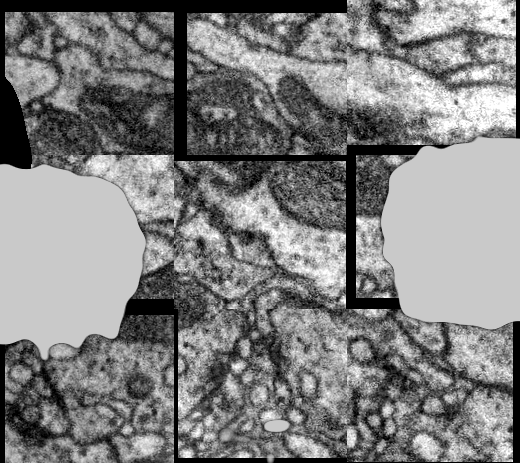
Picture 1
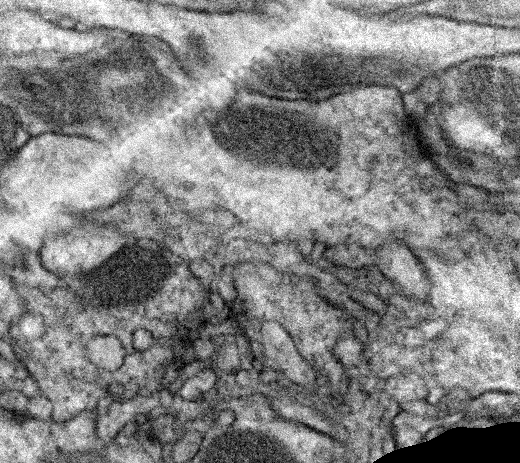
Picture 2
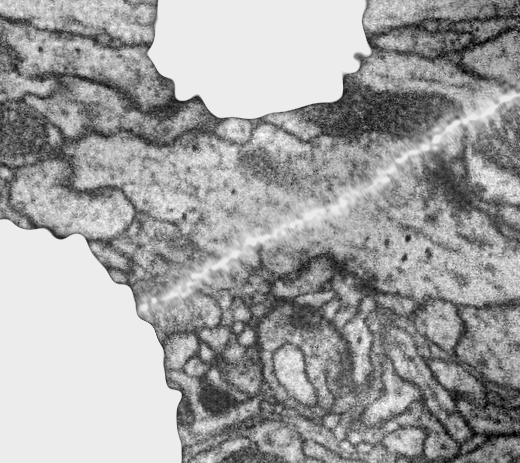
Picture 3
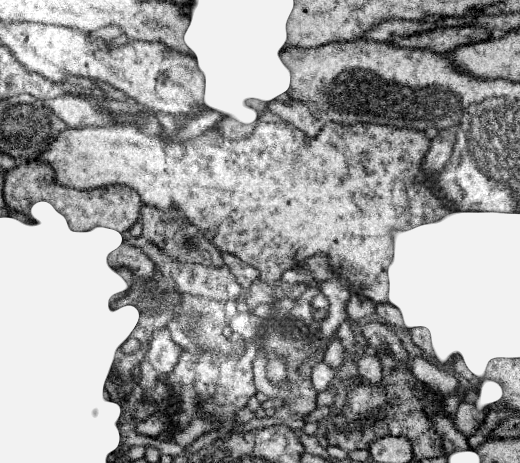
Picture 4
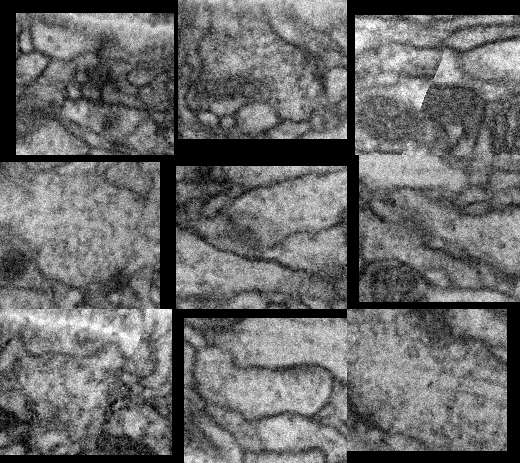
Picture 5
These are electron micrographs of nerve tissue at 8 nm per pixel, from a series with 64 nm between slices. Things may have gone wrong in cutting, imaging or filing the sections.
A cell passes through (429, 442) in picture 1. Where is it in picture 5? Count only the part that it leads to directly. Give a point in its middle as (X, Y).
(252, 120)

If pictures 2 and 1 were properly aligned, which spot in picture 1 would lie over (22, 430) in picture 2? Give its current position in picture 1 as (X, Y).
(41, 447)

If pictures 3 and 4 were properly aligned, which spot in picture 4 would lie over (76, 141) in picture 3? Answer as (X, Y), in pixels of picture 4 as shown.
(84, 136)

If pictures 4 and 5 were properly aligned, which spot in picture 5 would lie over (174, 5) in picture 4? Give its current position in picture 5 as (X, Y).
(185, 186)

